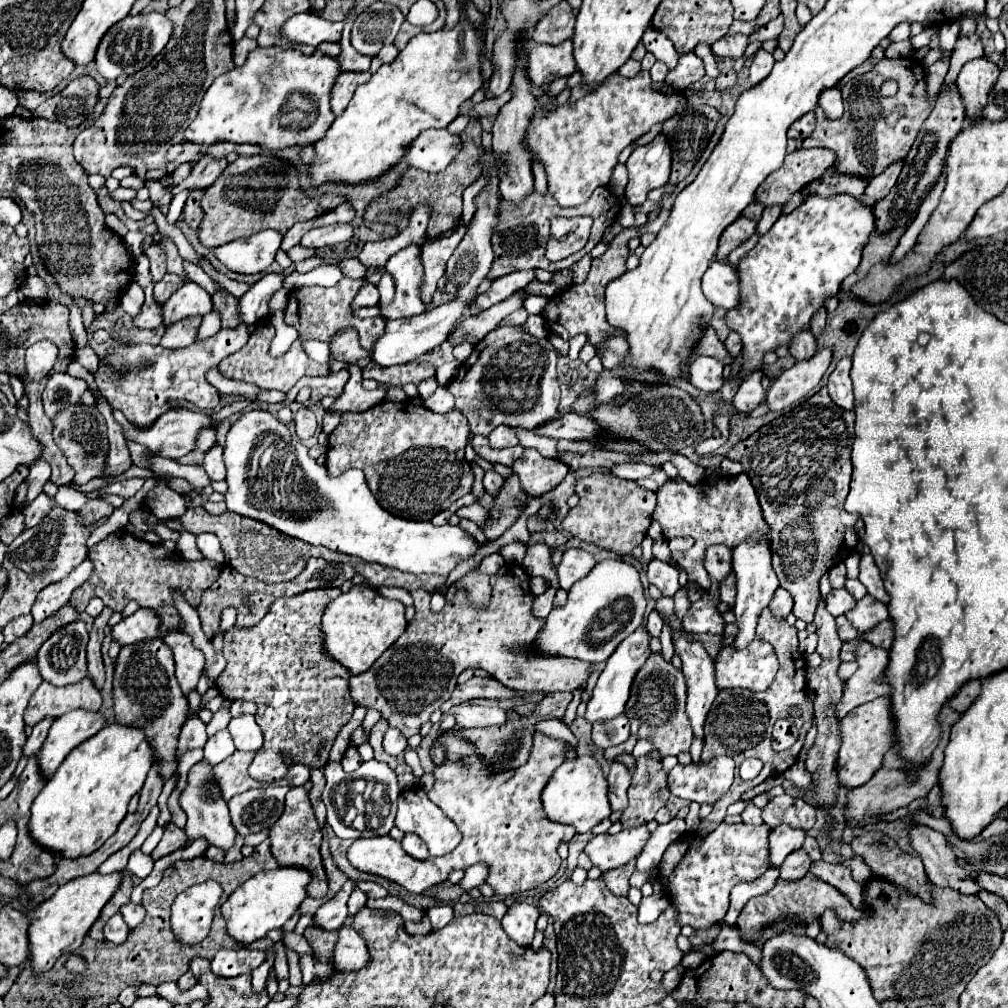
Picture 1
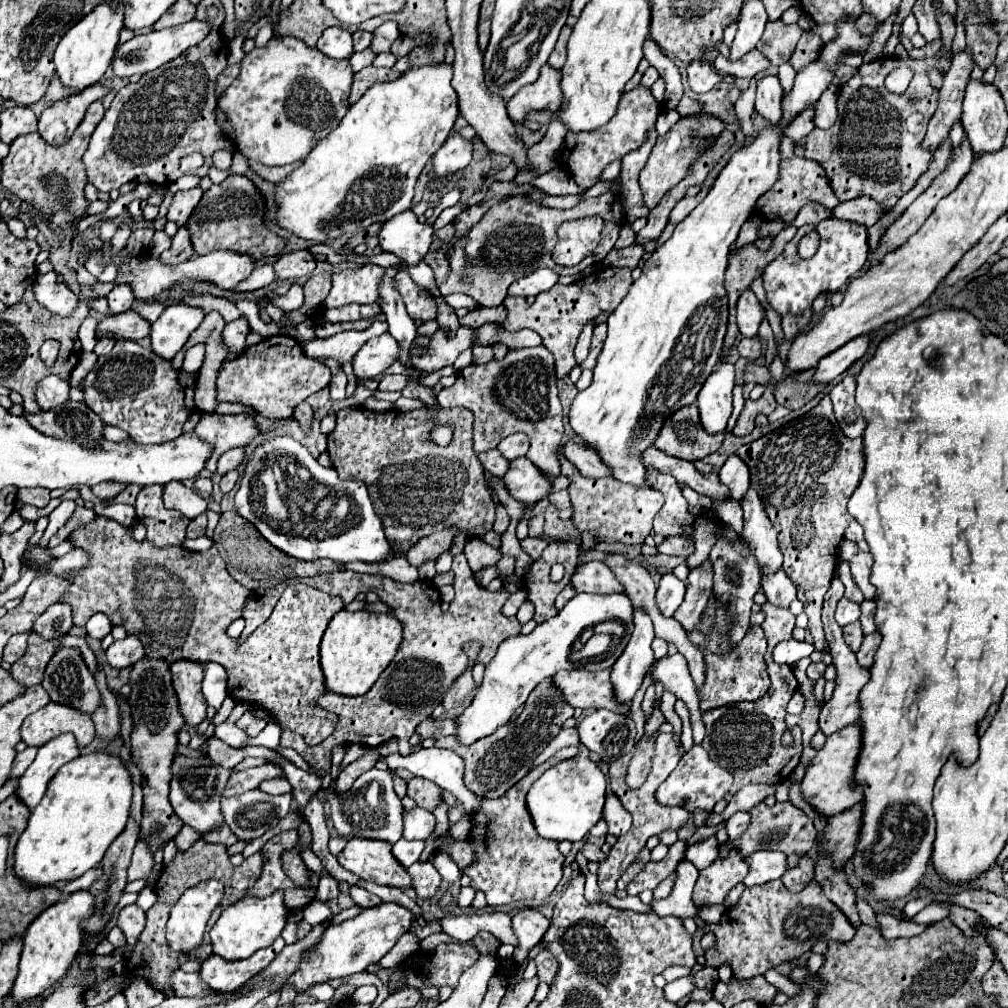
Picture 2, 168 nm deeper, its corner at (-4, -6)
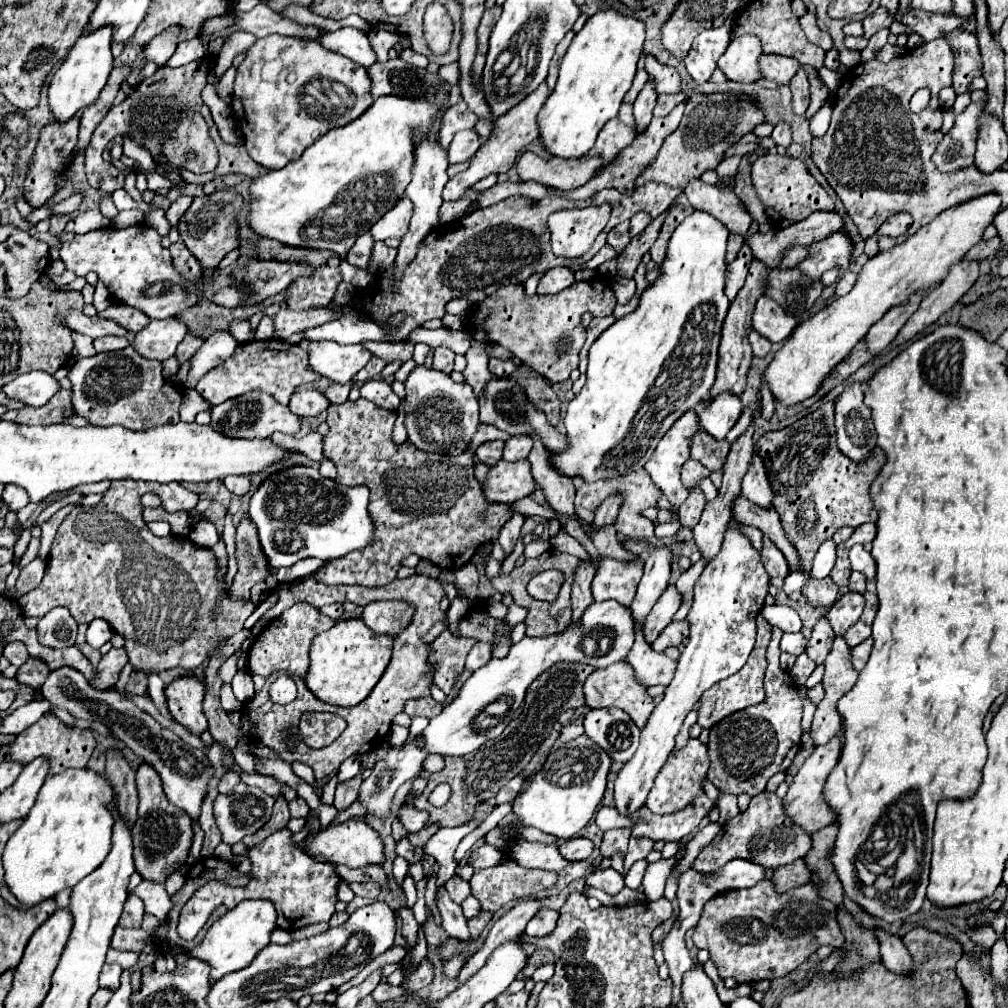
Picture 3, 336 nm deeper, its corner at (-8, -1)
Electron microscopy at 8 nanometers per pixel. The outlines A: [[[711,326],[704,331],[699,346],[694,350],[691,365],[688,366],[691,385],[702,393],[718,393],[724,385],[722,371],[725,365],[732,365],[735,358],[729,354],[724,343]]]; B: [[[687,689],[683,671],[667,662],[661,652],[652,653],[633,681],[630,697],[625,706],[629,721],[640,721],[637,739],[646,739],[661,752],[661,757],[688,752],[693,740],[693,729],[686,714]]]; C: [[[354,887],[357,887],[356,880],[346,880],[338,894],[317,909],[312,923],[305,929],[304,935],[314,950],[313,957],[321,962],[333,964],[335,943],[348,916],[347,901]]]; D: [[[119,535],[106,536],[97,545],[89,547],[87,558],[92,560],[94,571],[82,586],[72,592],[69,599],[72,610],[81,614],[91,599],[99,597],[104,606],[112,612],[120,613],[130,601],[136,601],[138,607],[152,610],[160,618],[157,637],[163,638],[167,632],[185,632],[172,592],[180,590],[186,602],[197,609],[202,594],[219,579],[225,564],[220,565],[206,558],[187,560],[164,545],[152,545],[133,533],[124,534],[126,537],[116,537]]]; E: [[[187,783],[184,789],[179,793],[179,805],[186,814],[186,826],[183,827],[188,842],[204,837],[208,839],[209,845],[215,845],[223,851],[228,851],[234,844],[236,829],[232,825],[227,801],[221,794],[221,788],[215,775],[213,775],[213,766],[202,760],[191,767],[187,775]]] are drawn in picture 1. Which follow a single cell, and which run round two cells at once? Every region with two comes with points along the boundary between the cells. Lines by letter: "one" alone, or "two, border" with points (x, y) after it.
A: two, border (694, 355), (712, 356), (725, 364)
B: one
C: two, border (310, 926), (316, 926), (328, 931), (338, 931)
D: one
E: one

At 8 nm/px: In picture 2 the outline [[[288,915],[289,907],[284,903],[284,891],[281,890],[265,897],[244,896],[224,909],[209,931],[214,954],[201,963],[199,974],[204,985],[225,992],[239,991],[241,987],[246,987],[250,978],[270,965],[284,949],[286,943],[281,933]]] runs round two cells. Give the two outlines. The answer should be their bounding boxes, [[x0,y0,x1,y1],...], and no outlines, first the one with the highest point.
[[209,890,289,960],[201,936,286,991]]

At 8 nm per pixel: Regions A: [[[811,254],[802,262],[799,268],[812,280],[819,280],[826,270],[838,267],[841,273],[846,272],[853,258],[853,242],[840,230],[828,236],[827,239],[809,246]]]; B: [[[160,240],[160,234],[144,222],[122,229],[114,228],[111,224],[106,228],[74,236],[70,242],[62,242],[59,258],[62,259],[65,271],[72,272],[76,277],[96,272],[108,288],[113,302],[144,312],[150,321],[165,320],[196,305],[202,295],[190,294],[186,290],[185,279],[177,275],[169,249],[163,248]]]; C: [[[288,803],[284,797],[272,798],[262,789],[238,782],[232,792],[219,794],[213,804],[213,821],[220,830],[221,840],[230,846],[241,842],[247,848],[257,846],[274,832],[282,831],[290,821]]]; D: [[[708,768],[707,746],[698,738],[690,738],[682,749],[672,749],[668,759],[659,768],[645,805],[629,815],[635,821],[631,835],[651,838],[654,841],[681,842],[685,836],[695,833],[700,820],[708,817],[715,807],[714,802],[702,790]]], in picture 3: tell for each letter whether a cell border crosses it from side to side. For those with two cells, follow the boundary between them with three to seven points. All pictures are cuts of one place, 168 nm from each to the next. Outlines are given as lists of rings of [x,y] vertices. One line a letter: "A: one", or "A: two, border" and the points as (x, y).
A: one
B: one
C: two, border (275, 799), (272, 814), (266, 823), (254, 833), (248, 834), (240, 840)
D: two, border (702, 793), (678, 811), (667, 814), (654, 814), (645, 805)

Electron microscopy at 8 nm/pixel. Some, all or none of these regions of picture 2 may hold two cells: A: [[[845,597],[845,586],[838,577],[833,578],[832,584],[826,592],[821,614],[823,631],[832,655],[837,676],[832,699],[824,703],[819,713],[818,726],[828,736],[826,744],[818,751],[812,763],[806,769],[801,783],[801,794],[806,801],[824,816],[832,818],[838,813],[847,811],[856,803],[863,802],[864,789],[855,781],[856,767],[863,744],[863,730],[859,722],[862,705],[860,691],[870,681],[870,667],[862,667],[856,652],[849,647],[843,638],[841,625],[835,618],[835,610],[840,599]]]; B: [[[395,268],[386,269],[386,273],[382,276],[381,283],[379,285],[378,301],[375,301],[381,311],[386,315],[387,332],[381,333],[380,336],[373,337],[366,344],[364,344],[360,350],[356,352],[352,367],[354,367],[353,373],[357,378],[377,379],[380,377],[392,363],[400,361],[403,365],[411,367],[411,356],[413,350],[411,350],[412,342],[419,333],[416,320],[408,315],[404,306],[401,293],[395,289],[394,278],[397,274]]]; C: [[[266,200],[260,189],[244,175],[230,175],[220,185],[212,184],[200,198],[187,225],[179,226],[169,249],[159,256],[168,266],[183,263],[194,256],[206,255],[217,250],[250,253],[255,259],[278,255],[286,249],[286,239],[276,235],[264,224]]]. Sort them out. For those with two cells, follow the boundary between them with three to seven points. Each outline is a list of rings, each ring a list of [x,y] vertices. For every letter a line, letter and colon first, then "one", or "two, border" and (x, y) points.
A: two, border (858, 722), (847, 724), (828, 736)
B: two, border (386, 332), (401, 347), (401, 351), (398, 354), (399, 359)
C: two, border (187, 225), (189, 239), (193, 251), (197, 255)

